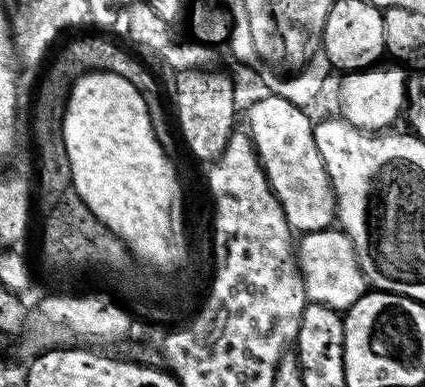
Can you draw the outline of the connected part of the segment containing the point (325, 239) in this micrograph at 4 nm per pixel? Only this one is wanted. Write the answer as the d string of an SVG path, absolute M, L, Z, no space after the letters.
M319 231L307 233L298 245L298 269L301 274L301 288L308 294L309 300L315 305L324 305L327 309L345 311L350 309L367 292L368 286L358 270L353 249L350 248L343 234L338 231Z

